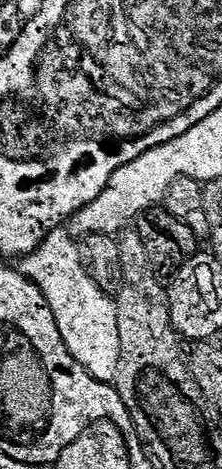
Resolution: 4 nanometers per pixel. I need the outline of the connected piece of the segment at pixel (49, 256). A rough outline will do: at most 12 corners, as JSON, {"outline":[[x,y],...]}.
{"outline":[[71,231],[51,232],[24,275],[91,376],[116,379],[116,301],[86,274]]}

